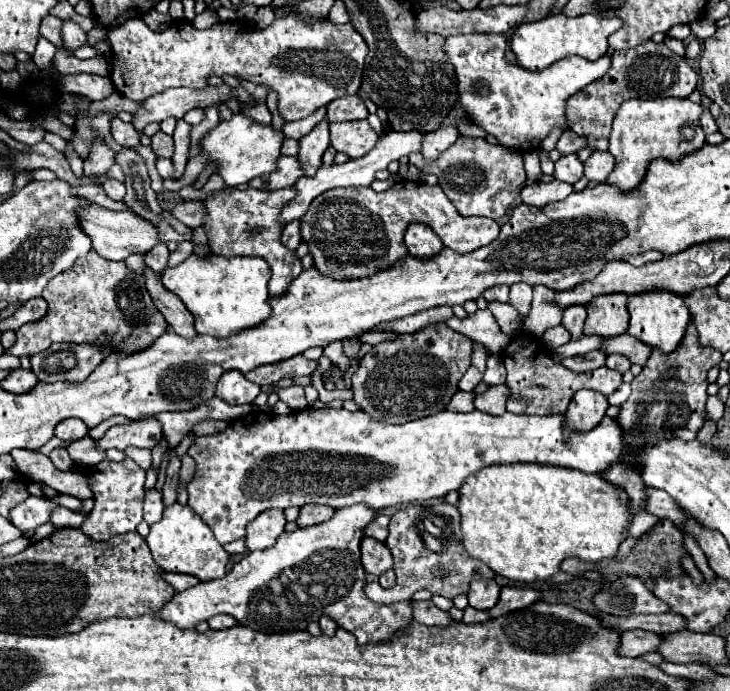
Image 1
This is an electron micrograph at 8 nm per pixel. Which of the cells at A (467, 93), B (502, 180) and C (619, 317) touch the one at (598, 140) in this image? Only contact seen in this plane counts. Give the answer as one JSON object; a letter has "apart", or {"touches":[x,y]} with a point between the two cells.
{"A":{"touches":[581,89]},"B":"apart","C":"apart"}

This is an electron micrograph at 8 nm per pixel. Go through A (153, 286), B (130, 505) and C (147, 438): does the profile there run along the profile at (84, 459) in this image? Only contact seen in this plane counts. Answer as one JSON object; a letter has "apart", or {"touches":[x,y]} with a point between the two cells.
{"A":"apart","B":{"touches":[92,466]},"C":{"touches":[96,448]}}

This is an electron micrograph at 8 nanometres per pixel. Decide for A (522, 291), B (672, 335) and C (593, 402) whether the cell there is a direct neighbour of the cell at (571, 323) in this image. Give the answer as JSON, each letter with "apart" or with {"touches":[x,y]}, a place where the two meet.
{"A":"apart","B":"apart","C":"apart"}

